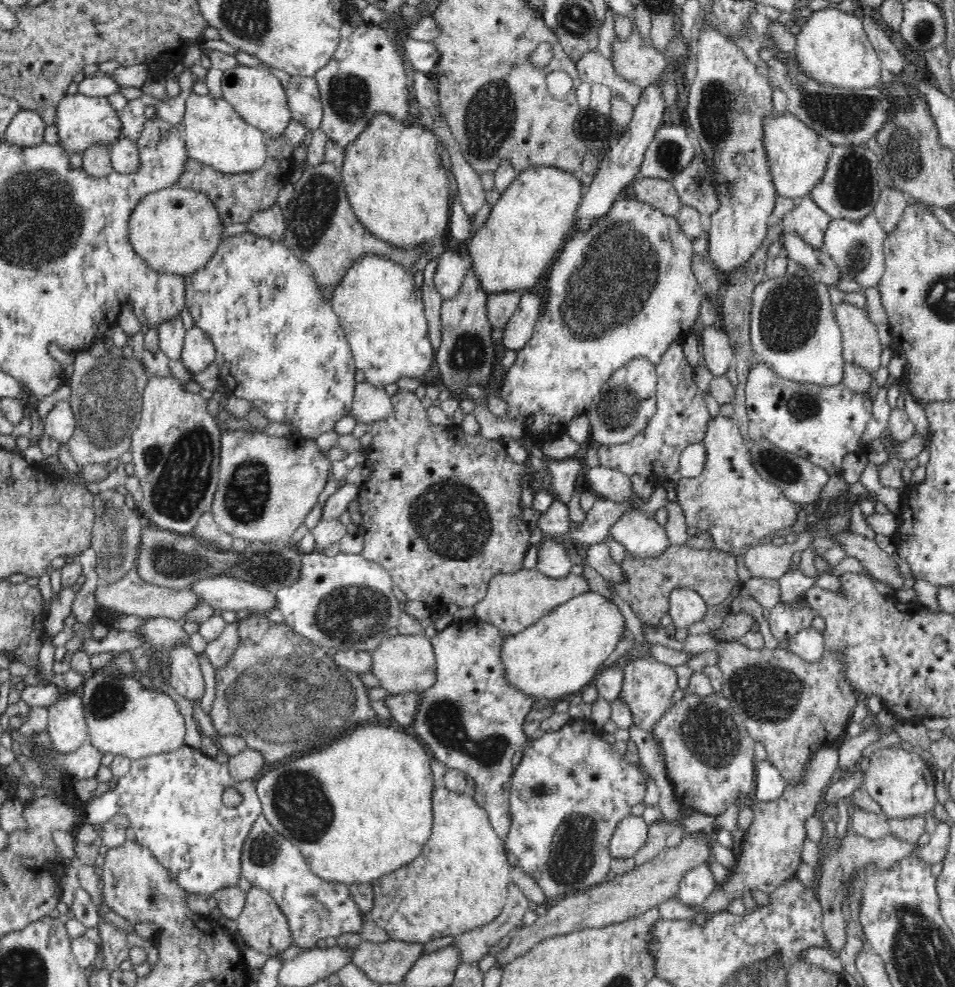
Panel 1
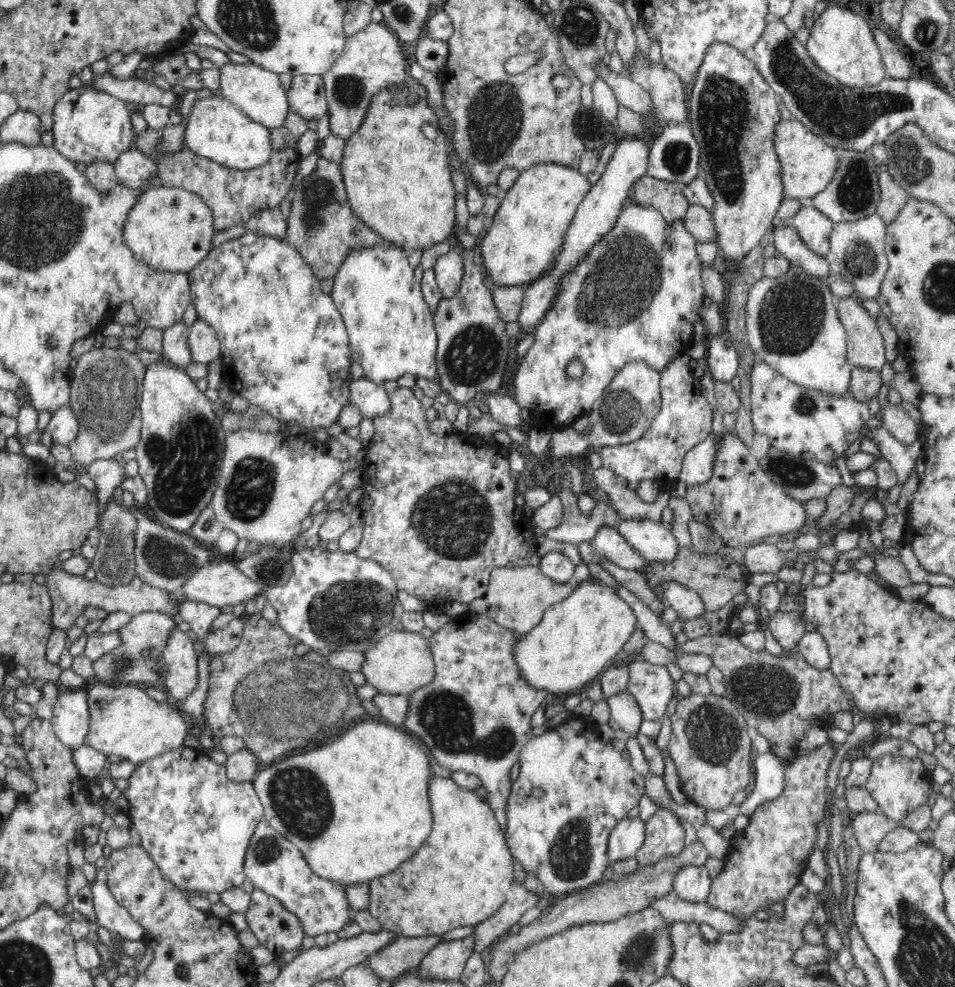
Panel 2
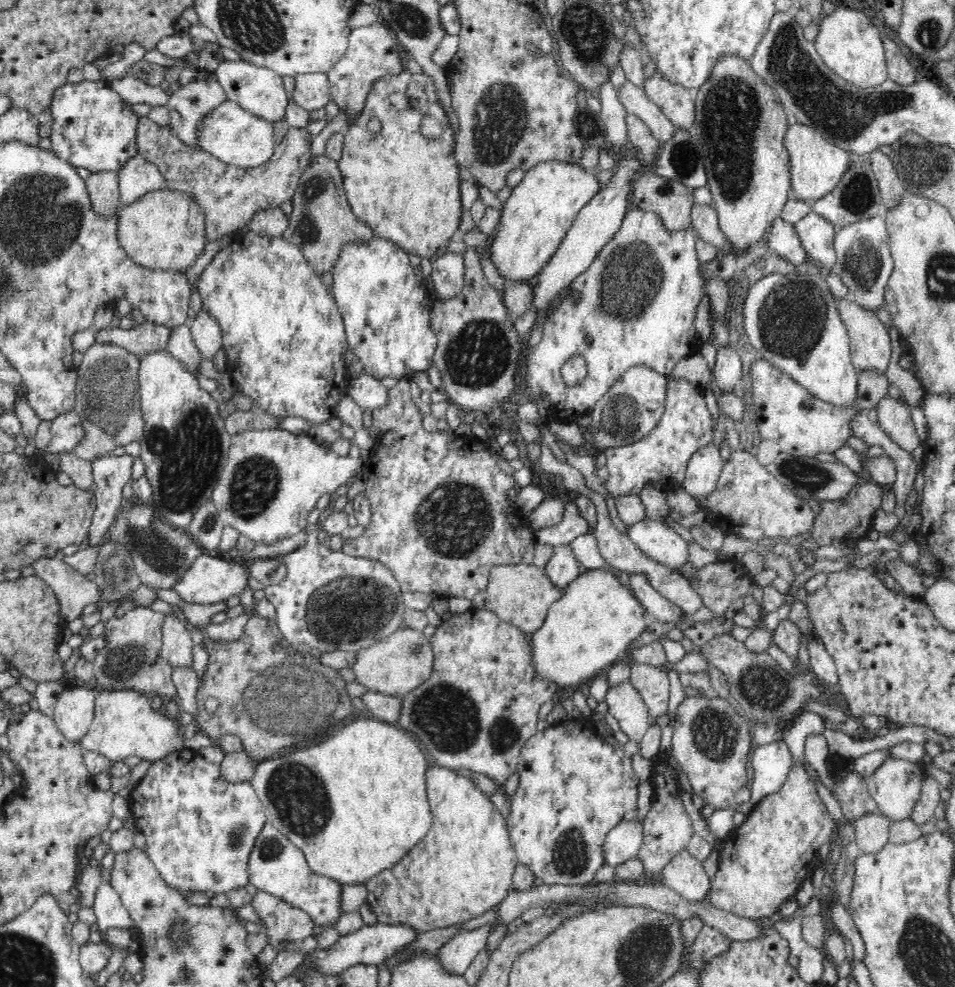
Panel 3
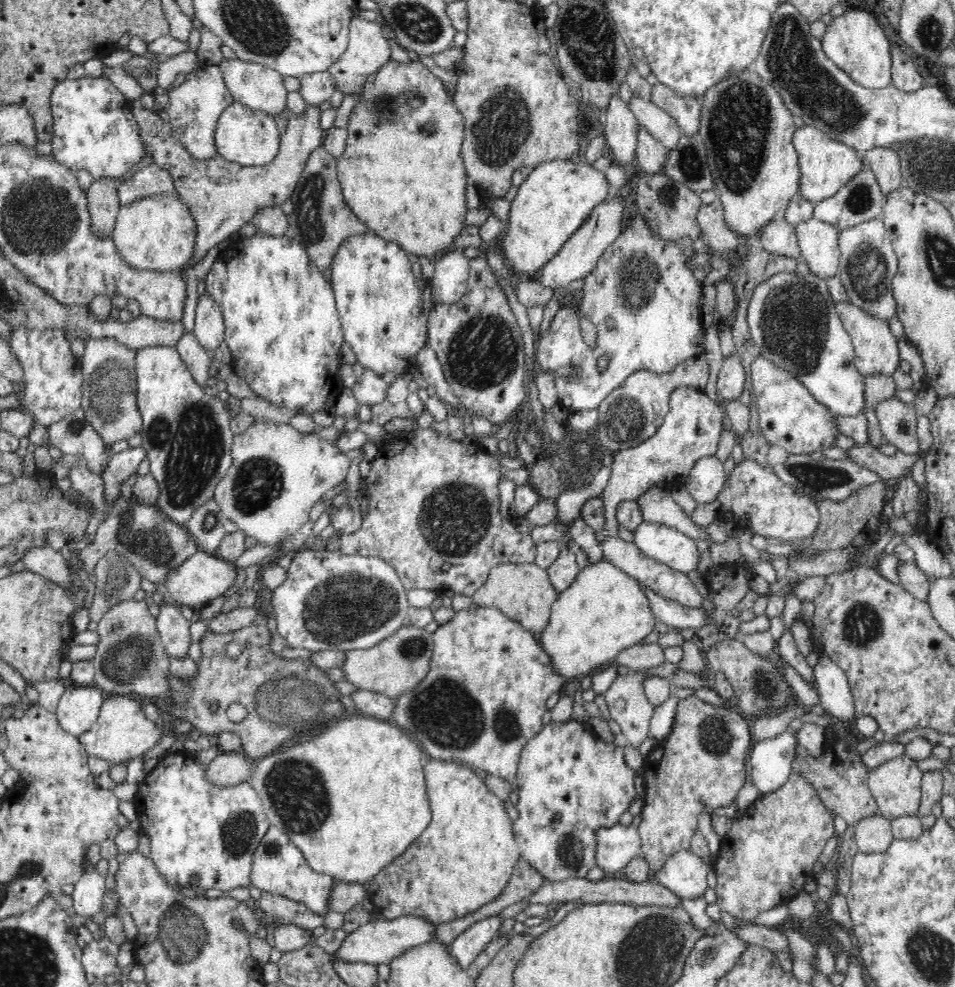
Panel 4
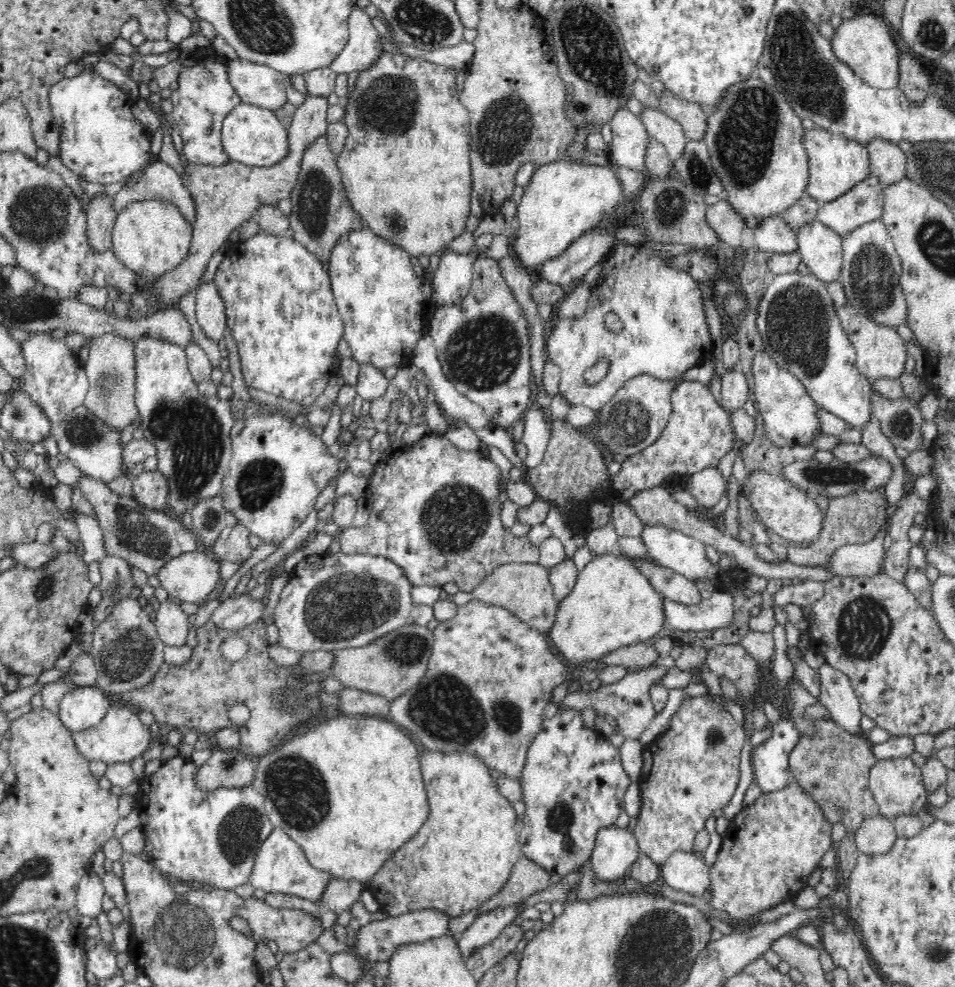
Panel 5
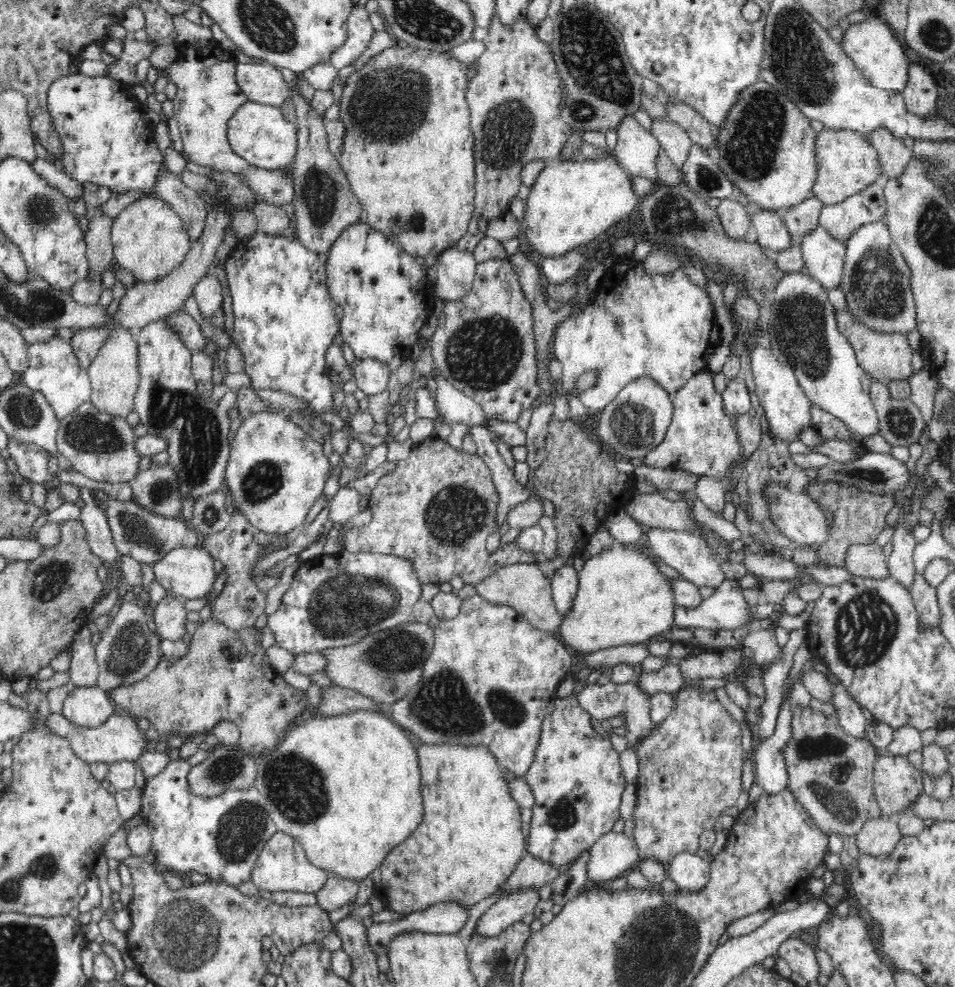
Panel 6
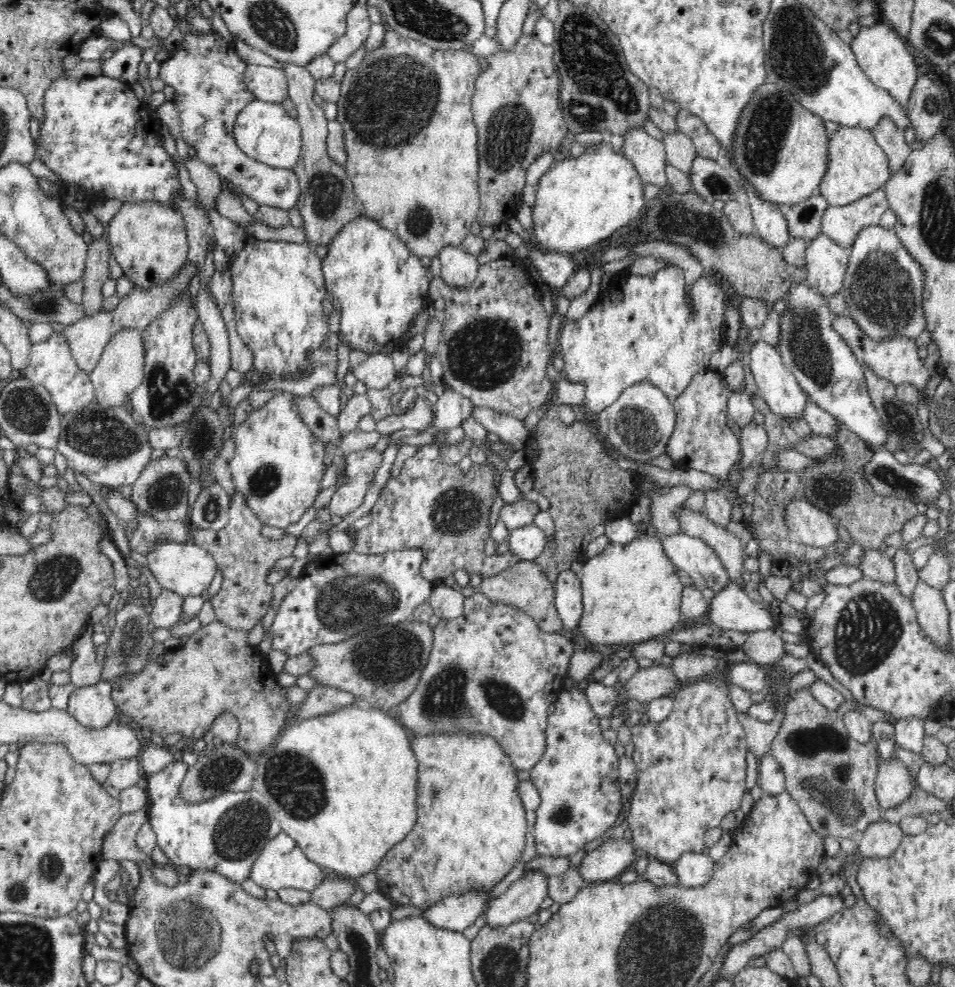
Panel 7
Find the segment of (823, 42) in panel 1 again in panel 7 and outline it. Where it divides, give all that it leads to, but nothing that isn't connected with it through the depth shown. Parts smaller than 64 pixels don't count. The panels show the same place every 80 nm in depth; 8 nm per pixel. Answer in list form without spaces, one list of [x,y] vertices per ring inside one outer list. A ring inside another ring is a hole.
[[[876,22],[872,27],[860,26],[853,38],[850,48],[856,57],[857,64],[866,77],[876,86],[886,90],[898,105],[907,110],[914,85],[919,78],[919,66],[906,48],[906,39],[887,25]]]

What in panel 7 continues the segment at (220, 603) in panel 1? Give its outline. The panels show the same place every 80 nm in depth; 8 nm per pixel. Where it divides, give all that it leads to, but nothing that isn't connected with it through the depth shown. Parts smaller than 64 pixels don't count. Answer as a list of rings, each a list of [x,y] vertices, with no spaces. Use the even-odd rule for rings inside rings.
[[[160,542],[146,556],[148,569],[152,571],[156,581],[163,589],[172,590],[182,598],[202,595],[210,585],[217,571],[214,558],[202,547],[193,543],[177,544],[176,542]]]

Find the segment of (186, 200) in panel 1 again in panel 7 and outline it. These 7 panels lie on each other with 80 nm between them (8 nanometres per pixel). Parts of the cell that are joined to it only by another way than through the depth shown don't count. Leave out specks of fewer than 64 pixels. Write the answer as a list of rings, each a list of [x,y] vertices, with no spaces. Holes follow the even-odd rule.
[[[124,203],[105,228],[111,254],[114,254],[129,282],[133,282],[137,288],[146,289],[164,284],[187,262],[189,246],[184,217],[164,203]]]

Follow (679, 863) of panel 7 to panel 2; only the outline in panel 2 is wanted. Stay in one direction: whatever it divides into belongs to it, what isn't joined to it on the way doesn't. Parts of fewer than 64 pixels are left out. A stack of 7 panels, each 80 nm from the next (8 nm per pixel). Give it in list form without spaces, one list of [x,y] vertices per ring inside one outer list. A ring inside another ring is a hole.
[[[682,865],[673,880],[673,889],[680,898],[691,903],[707,902],[712,879],[704,865]]]

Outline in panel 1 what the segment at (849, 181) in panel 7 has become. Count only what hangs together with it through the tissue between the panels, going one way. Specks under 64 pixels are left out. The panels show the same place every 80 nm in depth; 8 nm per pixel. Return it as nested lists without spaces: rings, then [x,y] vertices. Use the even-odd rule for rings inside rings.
[[[770,112],[763,118],[763,138],[765,164],[767,174],[774,184],[777,197],[790,198],[796,201],[809,197],[810,190],[823,176],[826,167],[826,153],[818,149],[818,136],[809,127],[806,127],[801,120],[785,112],[779,116]]]

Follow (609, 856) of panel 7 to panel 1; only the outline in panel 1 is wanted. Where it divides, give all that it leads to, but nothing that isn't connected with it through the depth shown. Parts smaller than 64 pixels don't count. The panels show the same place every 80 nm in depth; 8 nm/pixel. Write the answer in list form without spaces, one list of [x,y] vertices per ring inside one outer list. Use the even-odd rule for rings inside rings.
[[[628,815],[623,818],[609,842],[611,858],[633,858],[646,842],[648,830],[643,817]]]

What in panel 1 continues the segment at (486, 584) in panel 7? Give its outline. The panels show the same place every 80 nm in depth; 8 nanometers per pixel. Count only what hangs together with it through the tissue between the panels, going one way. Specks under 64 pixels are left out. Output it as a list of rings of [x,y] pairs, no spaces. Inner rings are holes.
[[[520,570],[514,574],[497,574],[487,587],[486,597],[474,606],[475,617],[494,626],[503,634],[514,635],[539,622],[546,614],[558,606],[582,594],[591,593],[588,581],[580,575],[571,573],[562,579],[554,579],[538,570]]]

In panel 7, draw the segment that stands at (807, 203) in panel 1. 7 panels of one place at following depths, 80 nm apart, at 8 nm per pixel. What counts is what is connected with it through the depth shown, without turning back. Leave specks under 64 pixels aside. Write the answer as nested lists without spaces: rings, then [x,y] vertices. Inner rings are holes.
[[[820,232],[808,240],[805,254],[807,276],[805,283],[826,297],[841,291],[851,248],[836,244],[828,235]]]

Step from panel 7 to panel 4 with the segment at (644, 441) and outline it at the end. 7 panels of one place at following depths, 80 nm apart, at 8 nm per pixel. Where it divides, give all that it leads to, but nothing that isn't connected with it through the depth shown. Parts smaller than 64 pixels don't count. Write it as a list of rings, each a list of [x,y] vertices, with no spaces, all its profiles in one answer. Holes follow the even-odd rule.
[[[704,354],[688,358],[679,364],[672,373],[656,374],[649,370],[636,370],[600,402],[598,406],[597,431],[600,446],[608,450],[626,450],[634,448],[644,440],[654,436],[662,426],[669,410],[669,398],[672,390],[680,386],[704,389],[708,384],[708,360]]]

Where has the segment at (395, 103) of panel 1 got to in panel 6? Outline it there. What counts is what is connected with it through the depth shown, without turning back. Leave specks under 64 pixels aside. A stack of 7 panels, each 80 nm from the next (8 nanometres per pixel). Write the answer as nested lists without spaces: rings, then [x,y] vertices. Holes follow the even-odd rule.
[[[355,7],[350,11],[347,20],[346,40],[331,54],[329,62],[337,68],[342,68],[354,64],[370,42],[375,31],[370,23],[369,10],[366,7]]]

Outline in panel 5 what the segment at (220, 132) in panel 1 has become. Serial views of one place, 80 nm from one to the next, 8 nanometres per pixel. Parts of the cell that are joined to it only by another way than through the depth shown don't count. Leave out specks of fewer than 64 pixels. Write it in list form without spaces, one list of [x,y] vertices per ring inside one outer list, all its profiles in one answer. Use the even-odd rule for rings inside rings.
[[[241,103],[223,119],[222,128],[223,152],[232,161],[246,166],[274,166],[284,160],[288,153],[288,130],[280,122],[274,111],[259,109],[256,106]]]

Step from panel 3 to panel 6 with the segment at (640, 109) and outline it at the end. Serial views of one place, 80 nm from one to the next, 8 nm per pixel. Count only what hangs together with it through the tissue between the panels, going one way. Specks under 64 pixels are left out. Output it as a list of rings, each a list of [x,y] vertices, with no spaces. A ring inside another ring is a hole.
[[[668,117],[664,120],[652,119],[653,128],[651,134],[658,140],[663,152],[676,168],[682,168],[686,162],[690,150],[693,148],[691,139],[687,133],[671,121]]]

